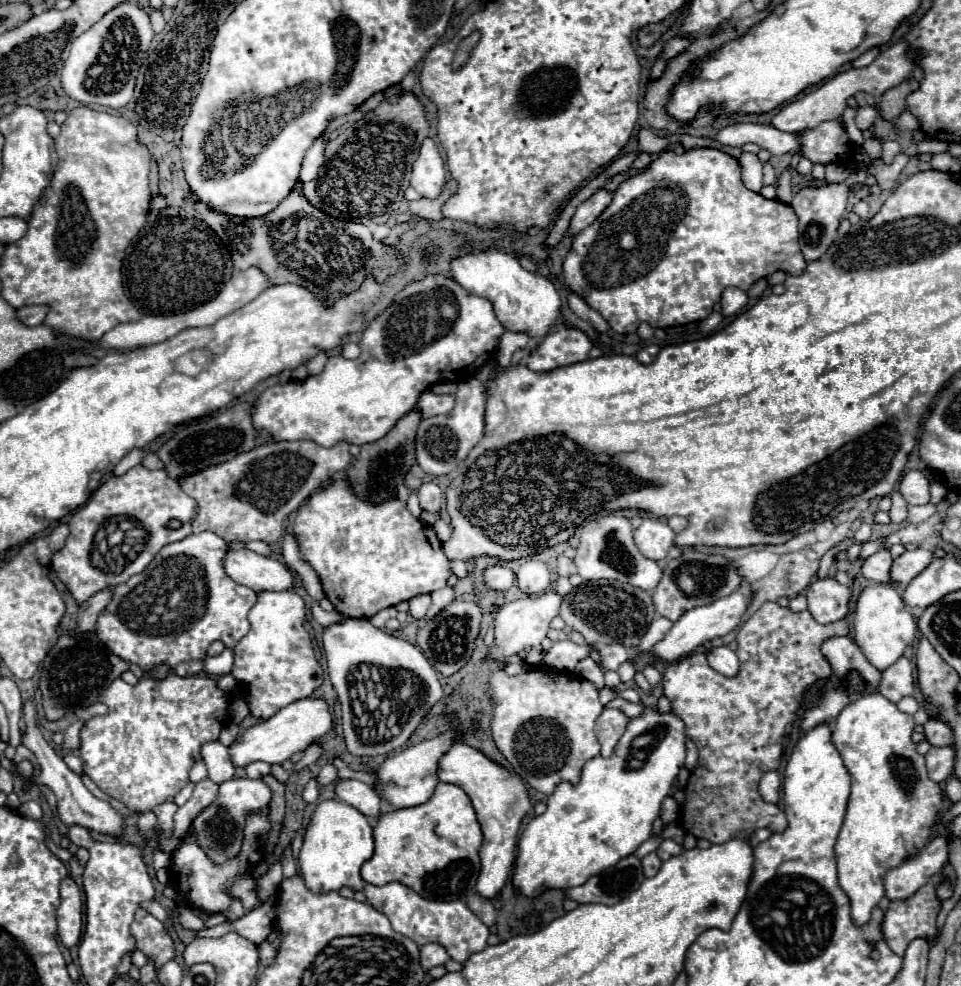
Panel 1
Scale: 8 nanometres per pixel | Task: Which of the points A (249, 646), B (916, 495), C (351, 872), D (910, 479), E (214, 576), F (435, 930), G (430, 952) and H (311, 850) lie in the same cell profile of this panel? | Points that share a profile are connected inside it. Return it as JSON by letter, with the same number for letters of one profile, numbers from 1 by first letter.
{"A":1,"B":2,"C":3,"D":2,"E":4,"F":5,"G":6,"H":3}

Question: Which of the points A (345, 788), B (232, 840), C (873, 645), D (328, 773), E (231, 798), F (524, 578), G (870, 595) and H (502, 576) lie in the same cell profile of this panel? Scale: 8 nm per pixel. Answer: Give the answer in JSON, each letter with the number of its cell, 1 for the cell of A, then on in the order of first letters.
{"A":1,"B":2,"C":3,"D":4,"E":2,"F":5,"G":3,"H":6}

